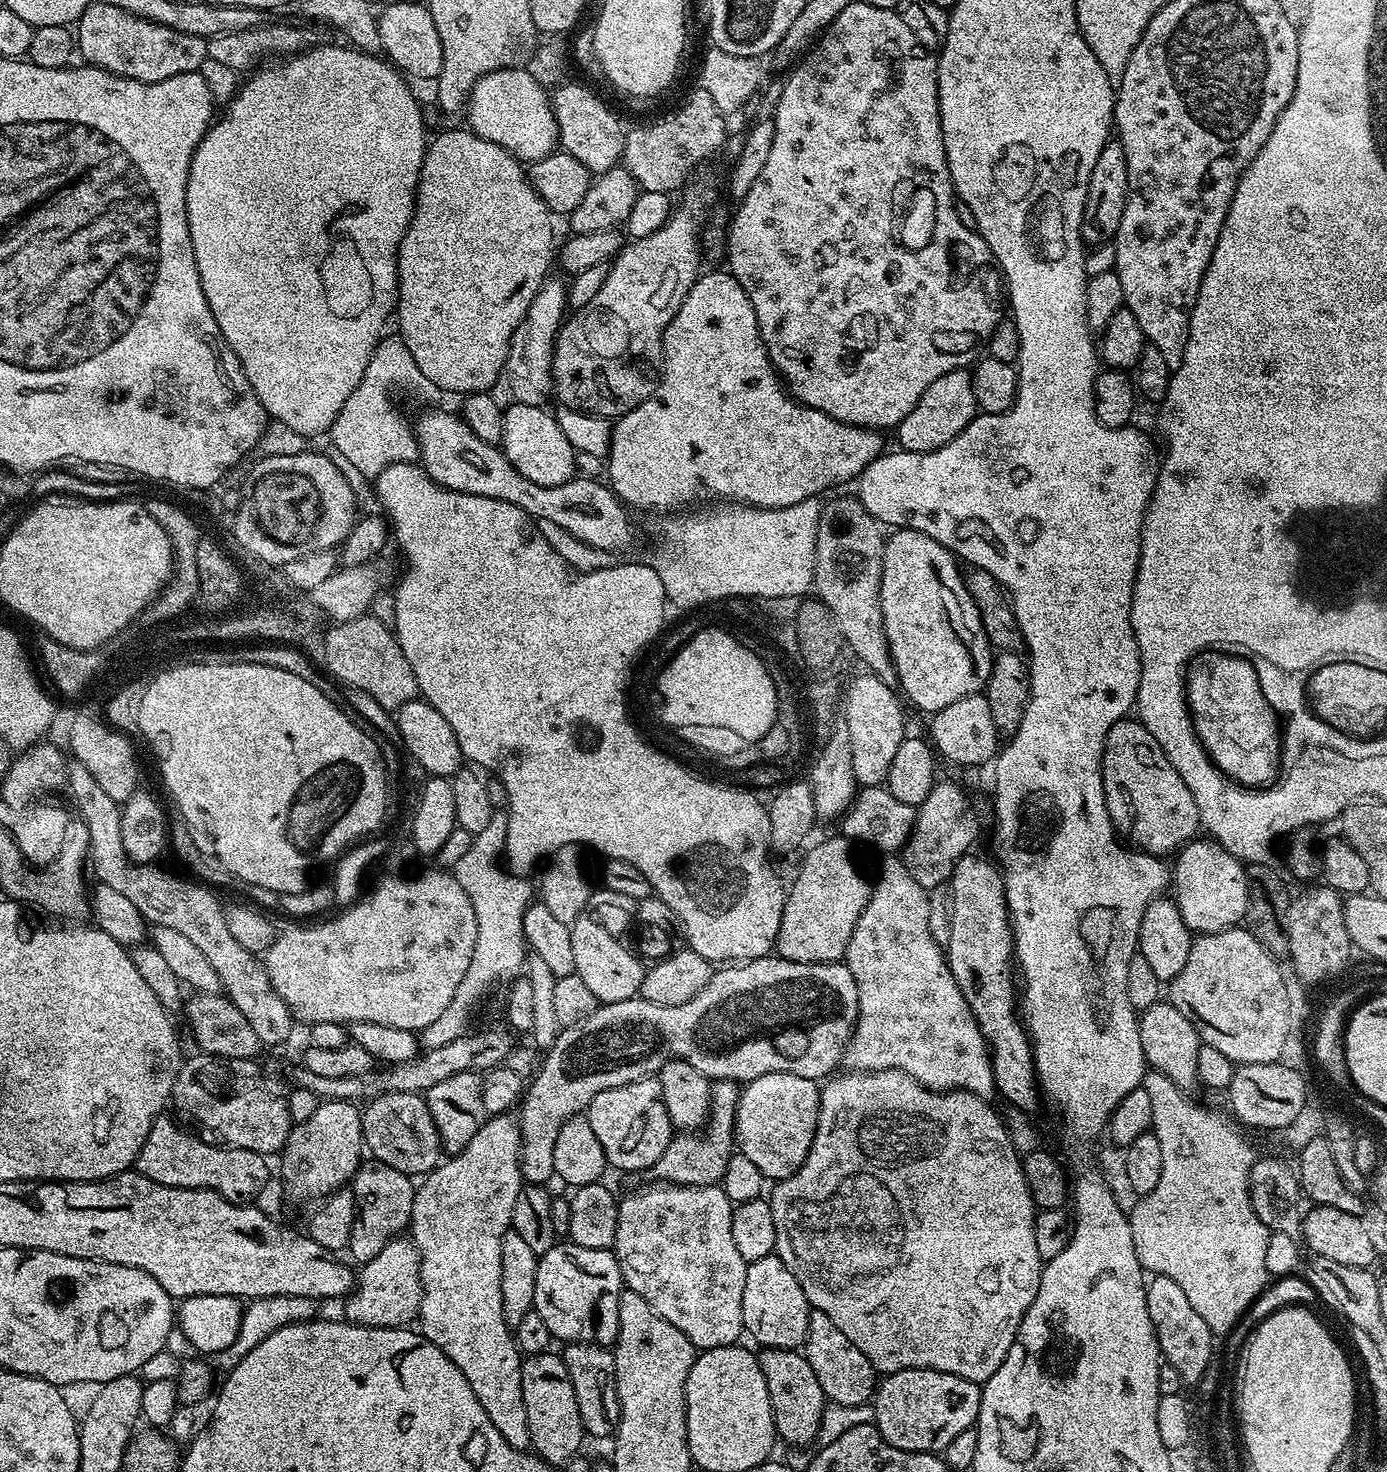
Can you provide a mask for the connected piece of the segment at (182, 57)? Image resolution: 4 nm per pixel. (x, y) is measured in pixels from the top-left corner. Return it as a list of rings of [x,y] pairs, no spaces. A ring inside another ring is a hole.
[[[102,2],[89,3],[74,28],[78,56],[85,65],[105,68],[116,76],[125,76],[138,82],[153,84],[174,74],[200,72],[208,60],[207,40],[201,36],[182,34],[166,26],[158,26],[149,20],[138,18],[118,6],[106,6]]]

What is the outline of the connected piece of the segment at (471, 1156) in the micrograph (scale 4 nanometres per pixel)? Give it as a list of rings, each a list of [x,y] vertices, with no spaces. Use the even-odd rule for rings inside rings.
[[[512,1114],[488,1116],[463,1150],[449,1155],[419,1181],[410,1225],[410,1239],[420,1251],[422,1306],[419,1331],[470,1382],[470,1390],[482,1402],[486,1418],[512,1448],[531,1449],[526,1422],[526,1402],[522,1398],[522,1352],[516,1349],[513,1329],[502,1314],[502,1238],[512,1227],[514,1202],[522,1187],[520,1175],[520,1125]]]

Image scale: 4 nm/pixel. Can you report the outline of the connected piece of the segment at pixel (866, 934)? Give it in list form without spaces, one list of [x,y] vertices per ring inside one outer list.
[[[888,858],[885,860],[888,861],[881,866],[880,877],[874,880],[871,885],[872,893],[868,899],[866,910],[862,910],[862,914],[854,926],[854,934],[850,934],[848,949],[844,951],[844,960],[850,974],[854,974],[854,982],[858,986],[858,1010],[860,1013],[856,1019],[856,1029],[853,1030],[852,1037],[848,1039],[848,1048],[844,1052],[843,1063],[848,1064],[849,1069],[857,1072],[902,1070],[902,1074],[910,1074],[910,1078],[914,1078],[914,1082],[918,1082],[935,1092],[955,1092],[959,1090],[961,1092],[973,1092],[975,1096],[991,1097],[996,1083],[992,1073],[992,1057],[988,1055],[988,1044],[984,1041],[982,1030],[978,1026],[966,998],[962,998],[962,990],[958,990],[958,982],[954,982],[954,974],[948,969],[945,949],[940,948],[938,942],[934,942],[934,938],[930,938],[929,889],[918,886],[918,882],[914,882],[914,874],[910,874],[910,870],[906,870],[903,859]]]

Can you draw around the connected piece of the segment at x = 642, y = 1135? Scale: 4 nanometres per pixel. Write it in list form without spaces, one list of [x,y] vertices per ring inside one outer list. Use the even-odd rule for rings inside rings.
[[[656,1078],[635,1080],[626,1086],[614,1086],[594,1094],[588,1103],[586,1115],[598,1142],[602,1142],[609,1165],[624,1172],[652,1169],[654,1162],[662,1158],[662,1150],[666,1150],[674,1135],[666,1106],[662,1102],[660,1081]]]

